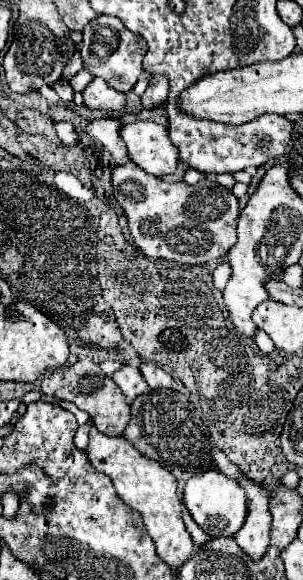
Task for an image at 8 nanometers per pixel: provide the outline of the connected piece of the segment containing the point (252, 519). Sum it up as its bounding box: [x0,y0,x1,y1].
[234,476,270,560]

